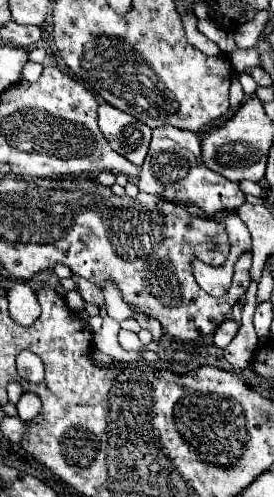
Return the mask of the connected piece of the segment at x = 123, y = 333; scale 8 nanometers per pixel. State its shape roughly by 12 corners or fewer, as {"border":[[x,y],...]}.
{"border":[[120,329],[118,341],[126,351],[140,351],[136,333]]}

